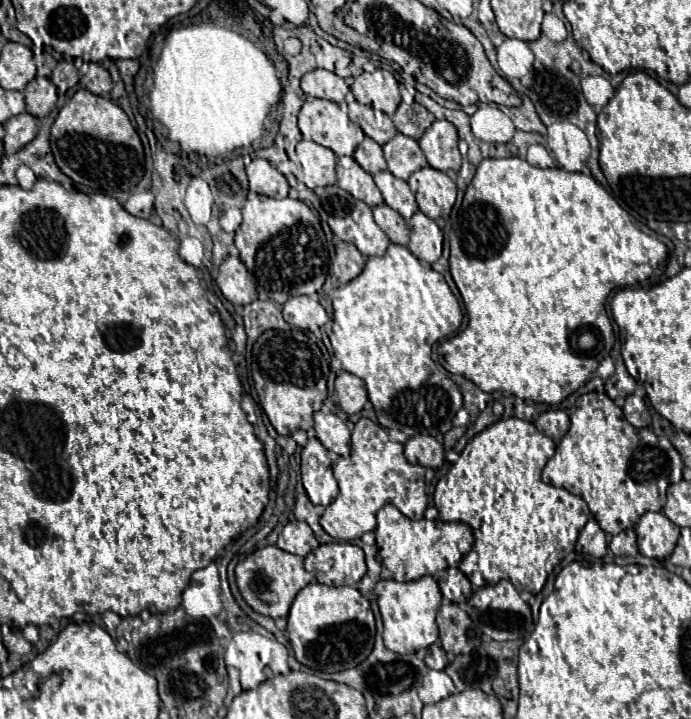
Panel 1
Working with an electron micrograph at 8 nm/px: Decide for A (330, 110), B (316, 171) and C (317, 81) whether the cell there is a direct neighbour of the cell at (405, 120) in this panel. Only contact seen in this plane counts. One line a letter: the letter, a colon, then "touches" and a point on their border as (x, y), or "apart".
A: apart
B: apart
C: apart

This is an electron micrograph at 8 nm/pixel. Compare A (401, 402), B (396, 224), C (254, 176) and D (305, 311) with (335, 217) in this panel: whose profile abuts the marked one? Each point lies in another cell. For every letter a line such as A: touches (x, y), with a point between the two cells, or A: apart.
A: touches (382, 254)
B: touches (379, 226)
C: apart
D: apart

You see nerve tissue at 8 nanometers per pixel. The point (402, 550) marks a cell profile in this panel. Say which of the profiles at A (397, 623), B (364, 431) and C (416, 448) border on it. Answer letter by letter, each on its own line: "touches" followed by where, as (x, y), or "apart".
A: touches (413, 580)
B: touches (398, 509)
C: apart

